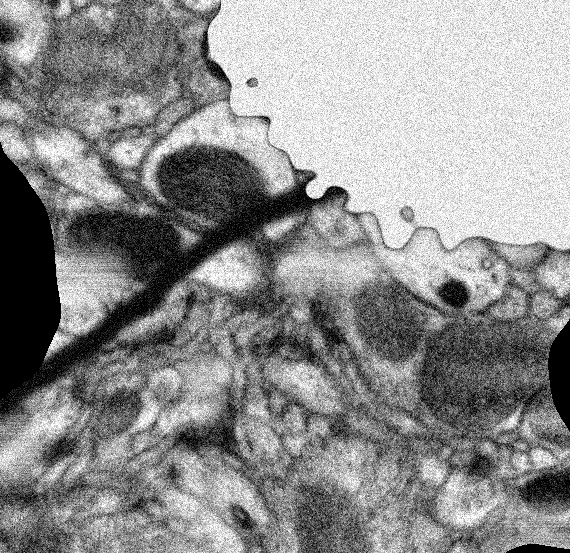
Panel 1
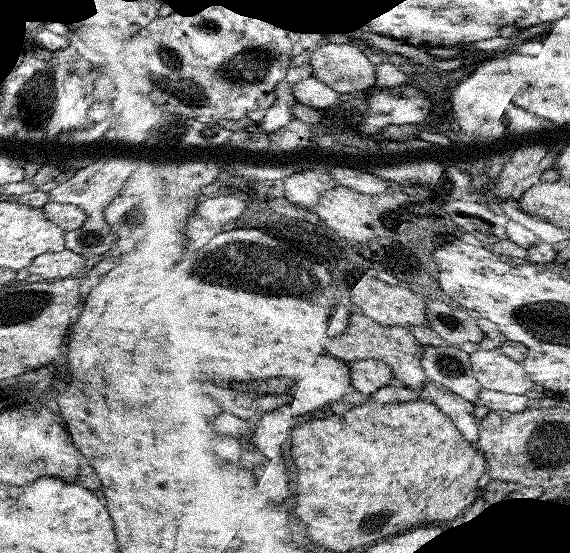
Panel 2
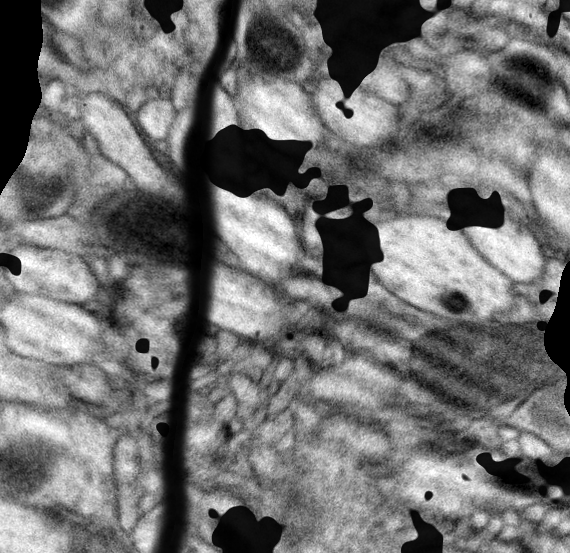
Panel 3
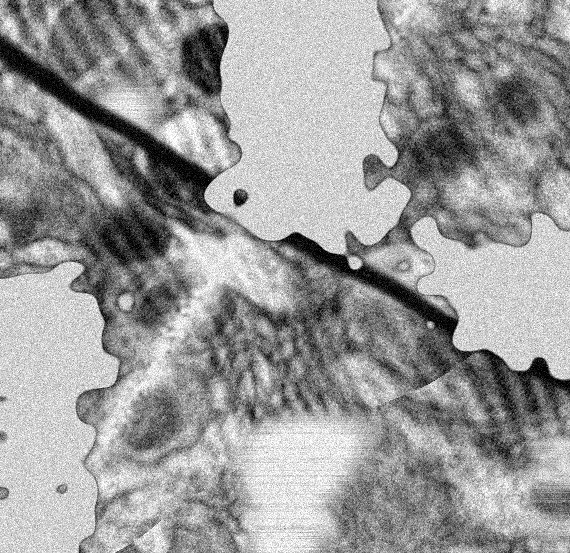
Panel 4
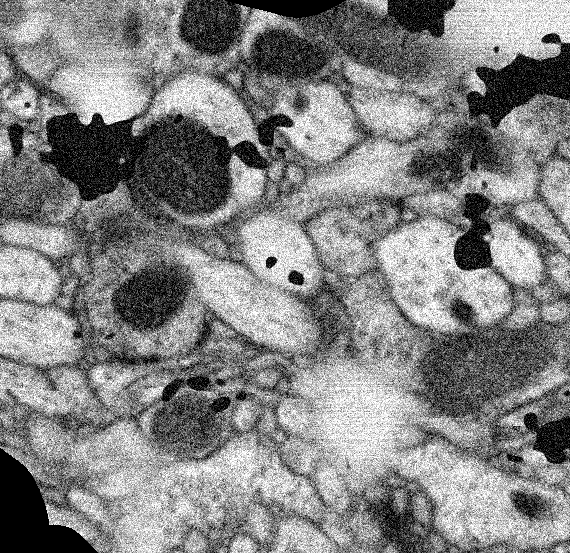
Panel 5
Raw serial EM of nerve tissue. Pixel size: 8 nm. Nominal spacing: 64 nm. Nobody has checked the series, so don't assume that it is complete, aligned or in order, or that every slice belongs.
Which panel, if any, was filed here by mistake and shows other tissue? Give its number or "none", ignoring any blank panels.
2

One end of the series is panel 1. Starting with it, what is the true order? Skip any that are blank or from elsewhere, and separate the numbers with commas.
1, 3, 4, 5

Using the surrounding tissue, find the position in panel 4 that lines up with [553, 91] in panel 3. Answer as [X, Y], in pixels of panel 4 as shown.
[543, 110]

